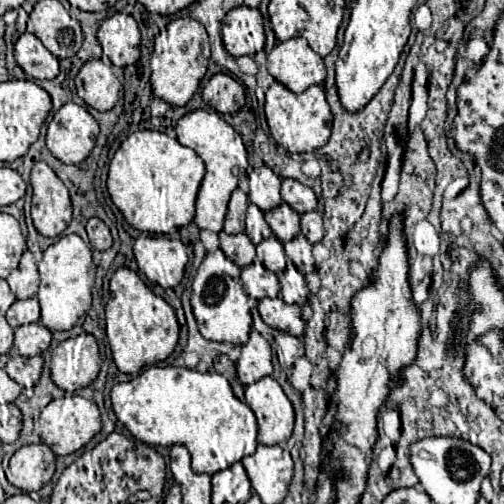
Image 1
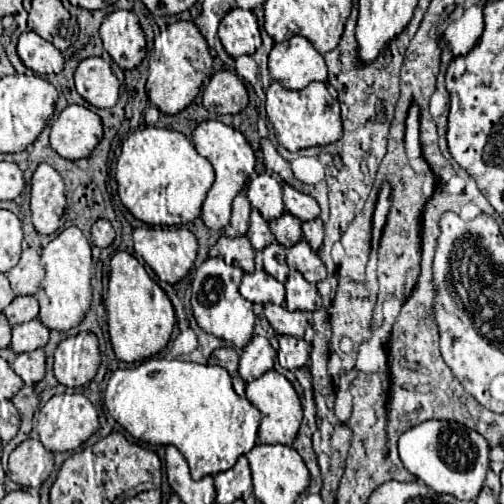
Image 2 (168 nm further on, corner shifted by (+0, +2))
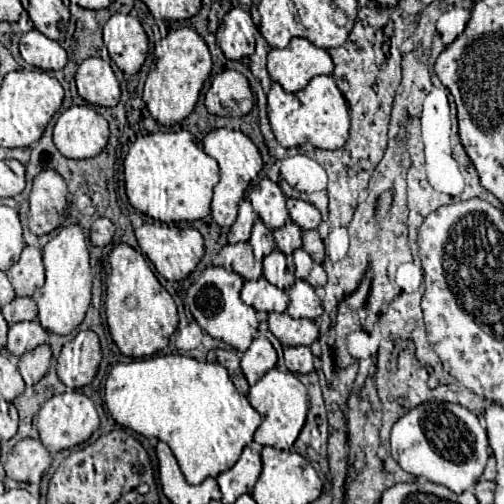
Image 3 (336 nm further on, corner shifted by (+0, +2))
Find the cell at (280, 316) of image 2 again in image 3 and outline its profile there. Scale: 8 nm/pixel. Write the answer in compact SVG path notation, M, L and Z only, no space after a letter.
M286 312L268 314L270 332L286 346L310 346L318 338L318 326L308 318L290 318Z

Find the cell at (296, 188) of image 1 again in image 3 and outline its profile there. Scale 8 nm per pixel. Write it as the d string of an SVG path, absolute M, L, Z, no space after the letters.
M288 198L288 212L290 212L292 222L296 222L302 230L318 228L318 224L320 224L320 212L310 202Z

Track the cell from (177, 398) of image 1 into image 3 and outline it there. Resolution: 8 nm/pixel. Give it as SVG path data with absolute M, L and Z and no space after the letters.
M182 354L150 356L132 360L128 364L116 364L106 378L106 406L118 424L134 430L140 436L166 442L190 484L200 484L208 476L216 478L220 472L232 468L242 450L252 442L252 436L262 422L260 414L250 406L248 398L238 394L222 364L200 362Z

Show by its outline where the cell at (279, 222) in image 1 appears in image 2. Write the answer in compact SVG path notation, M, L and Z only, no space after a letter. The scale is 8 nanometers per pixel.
M284 212L282 218L272 220L270 222L270 230L272 230L276 242L286 246L286 248L290 248L290 246L298 244L298 240L302 240L300 220L296 216L292 216L290 212Z

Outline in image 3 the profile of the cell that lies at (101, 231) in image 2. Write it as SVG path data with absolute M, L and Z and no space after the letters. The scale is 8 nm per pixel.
M98 218L94 224L92 224L92 230L90 230L90 242L94 246L106 246L110 244L114 236L114 224L108 220L108 218Z

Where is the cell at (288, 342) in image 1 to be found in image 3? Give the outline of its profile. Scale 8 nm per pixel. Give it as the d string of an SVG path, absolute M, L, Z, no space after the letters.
M286 346L284 348L286 368L292 374L308 374L314 370L314 356L308 346Z

